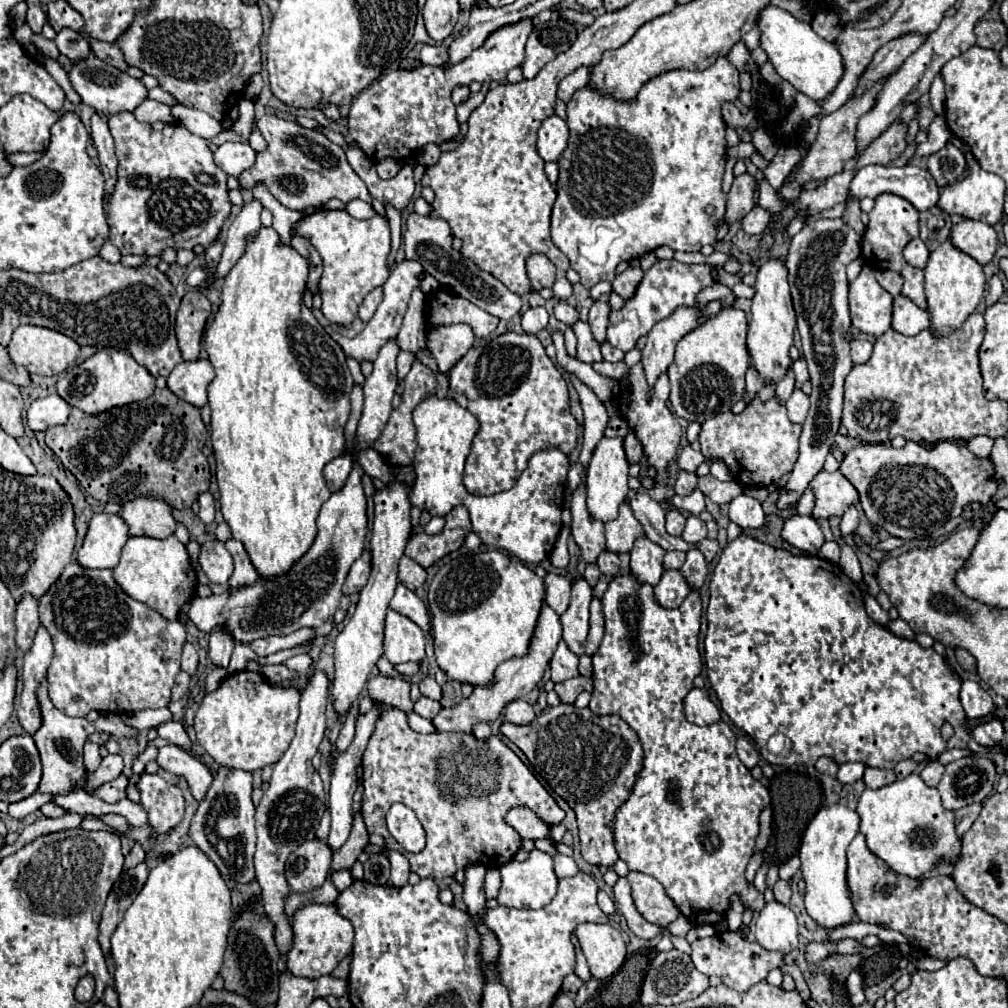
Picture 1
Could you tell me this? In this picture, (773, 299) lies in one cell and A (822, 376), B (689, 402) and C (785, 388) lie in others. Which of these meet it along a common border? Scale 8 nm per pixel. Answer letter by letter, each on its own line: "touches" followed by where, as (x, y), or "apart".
A: touches (790, 294)
B: touches (746, 342)
C: touches (784, 374)

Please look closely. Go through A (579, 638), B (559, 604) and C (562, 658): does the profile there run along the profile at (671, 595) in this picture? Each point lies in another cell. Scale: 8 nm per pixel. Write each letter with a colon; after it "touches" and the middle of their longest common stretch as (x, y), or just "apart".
A: apart
B: apart
C: apart

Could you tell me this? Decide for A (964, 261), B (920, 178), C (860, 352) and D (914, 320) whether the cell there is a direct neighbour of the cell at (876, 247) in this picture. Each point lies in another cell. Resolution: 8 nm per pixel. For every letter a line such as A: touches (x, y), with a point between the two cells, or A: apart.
A: touches (924, 290)
B: touches (899, 196)
C: apart
D: touches (913, 302)

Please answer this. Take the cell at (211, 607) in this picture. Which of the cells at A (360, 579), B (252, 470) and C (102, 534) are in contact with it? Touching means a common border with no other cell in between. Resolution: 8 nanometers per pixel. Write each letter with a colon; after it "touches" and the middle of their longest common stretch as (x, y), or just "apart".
A: touches (348, 570)
B: touches (308, 548)
C: apart

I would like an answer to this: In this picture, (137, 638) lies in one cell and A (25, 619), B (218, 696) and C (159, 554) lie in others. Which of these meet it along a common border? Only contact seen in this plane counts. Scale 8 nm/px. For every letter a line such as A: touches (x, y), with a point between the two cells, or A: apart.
A: touches (38, 612)
B: apart
C: touches (139, 600)

